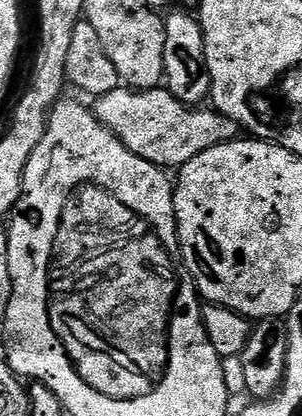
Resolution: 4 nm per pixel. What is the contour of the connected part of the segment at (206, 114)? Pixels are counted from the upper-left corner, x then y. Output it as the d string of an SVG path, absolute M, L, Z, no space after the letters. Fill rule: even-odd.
M122 88L115 92L107 92L107 96L96 99L95 113L97 119L107 127L135 156L143 156L151 164L162 168L180 168L186 166L195 156L207 152L207 148L215 148L224 142L234 141L238 137L239 127L227 116L217 113L212 108L198 108L196 106L185 106L177 99L173 93L164 88L155 90L134 90L132 88Z

